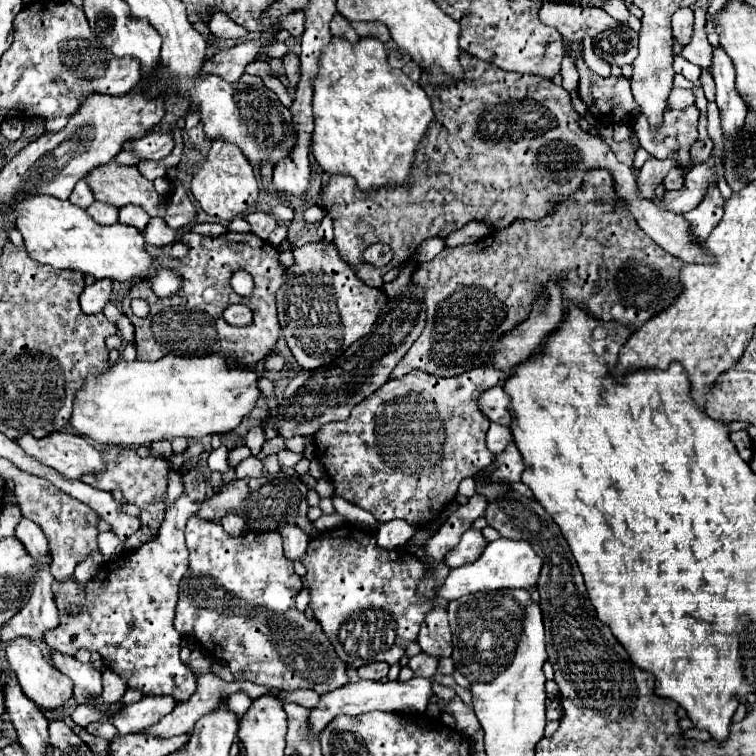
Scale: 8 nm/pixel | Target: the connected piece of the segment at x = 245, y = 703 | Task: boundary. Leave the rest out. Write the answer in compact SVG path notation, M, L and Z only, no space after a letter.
M236 693L234 697L228 697L228 709L234 711L238 717L242 717L246 713L246 709L252 705L252 699L248 695L242 695L242 693Z

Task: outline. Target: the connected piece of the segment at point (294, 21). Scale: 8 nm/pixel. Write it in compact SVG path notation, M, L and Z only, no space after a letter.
M290 13L290 17L280 17L278 21L278 29L286 29L294 37L304 33L304 13Z

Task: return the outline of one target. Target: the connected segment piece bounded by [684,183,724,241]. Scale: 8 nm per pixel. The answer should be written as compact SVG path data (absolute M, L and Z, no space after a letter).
M714 183L710 185L710 189L706 189L706 197L700 201L700 205L694 211L688 211L684 215L686 221L692 225L692 233L696 239L704 241L710 235L710 231L718 225L724 213L722 205L724 205L724 199Z

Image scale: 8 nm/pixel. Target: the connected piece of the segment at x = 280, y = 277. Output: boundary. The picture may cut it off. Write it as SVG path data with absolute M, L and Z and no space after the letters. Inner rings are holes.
M192 231L182 233L180 241L188 247L188 255L174 259L168 255L156 257L158 265L164 269L174 269L182 277L182 289L174 297L158 297L150 289L150 281L138 281L130 293L122 299L122 311L136 327L136 349L138 359L156 361L168 353L172 355L210 355L210 353L230 353L232 349L242 349L250 341L268 341L270 351L274 349L280 325L276 317L274 293L286 281L286 269L278 263L278 251L268 241L254 237L254 233L230 233L226 231L220 237L204 237ZM242 269L254 279L252 297L240 297L234 293L230 279ZM218 293L218 295L214 295ZM134 297L146 299L150 303L150 315L140 319L132 313L130 301ZM232 303L244 303L254 313L252 325L232 327L224 321L222 313ZM278 327L278 329L276 329Z

